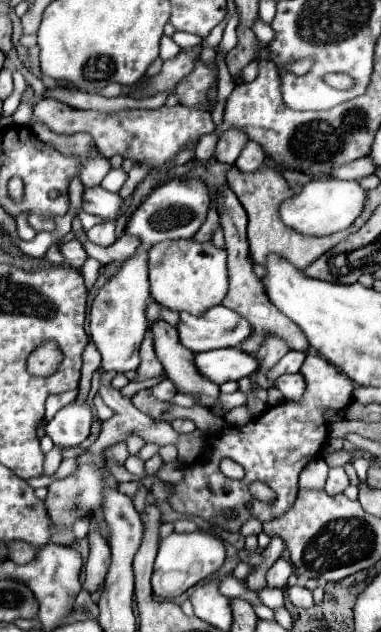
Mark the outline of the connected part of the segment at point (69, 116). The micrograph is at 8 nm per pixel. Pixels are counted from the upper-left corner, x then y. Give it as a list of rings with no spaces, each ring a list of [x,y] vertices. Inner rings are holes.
[[[46,98],[34,106],[34,116],[54,134],[88,132],[106,158],[120,154],[122,158],[132,158],[140,164],[148,164],[150,168],[160,168],[162,164],[170,162],[186,144],[194,144],[200,140],[200,136],[214,132],[210,112],[204,108],[186,108],[180,104],[158,110],[122,110],[116,114],[100,114],[76,110],[58,100]]]

